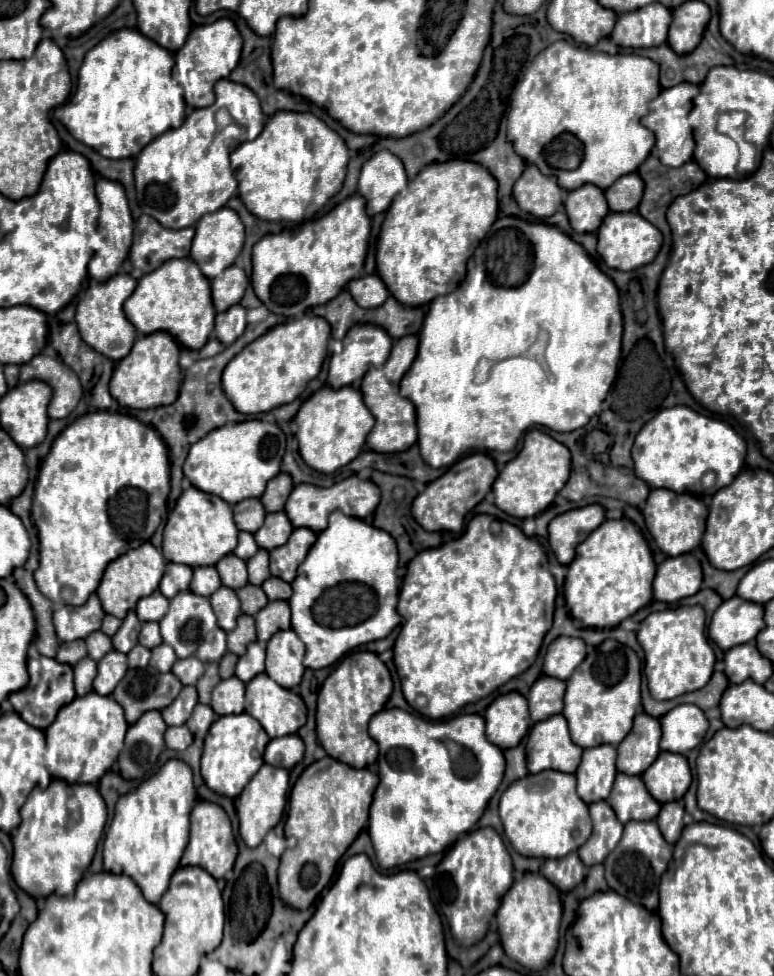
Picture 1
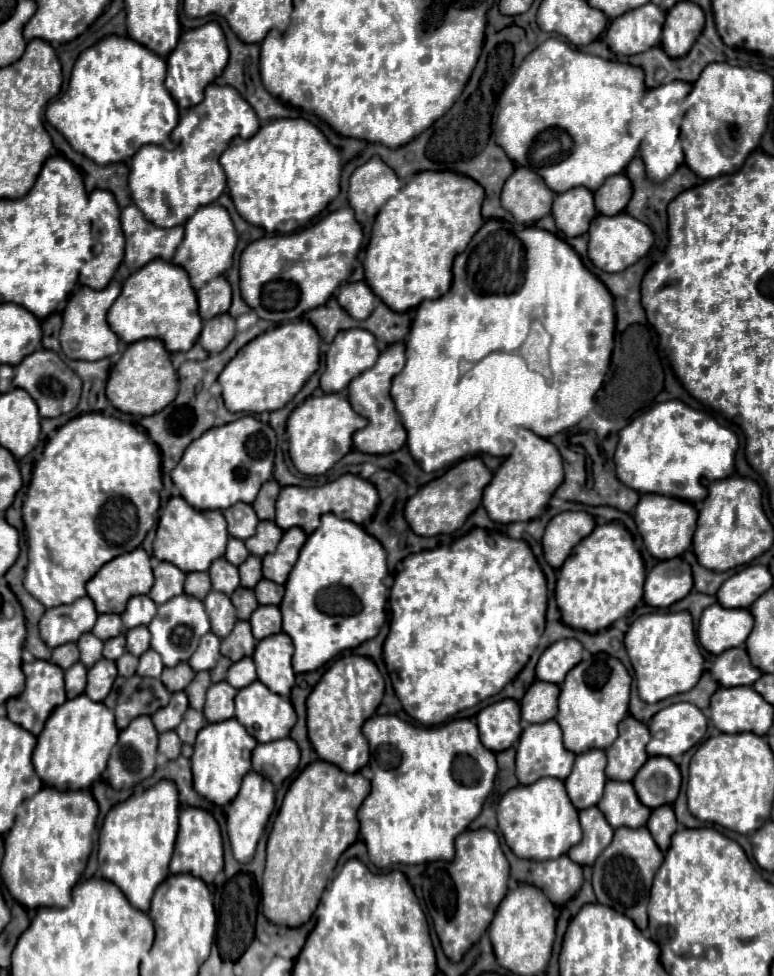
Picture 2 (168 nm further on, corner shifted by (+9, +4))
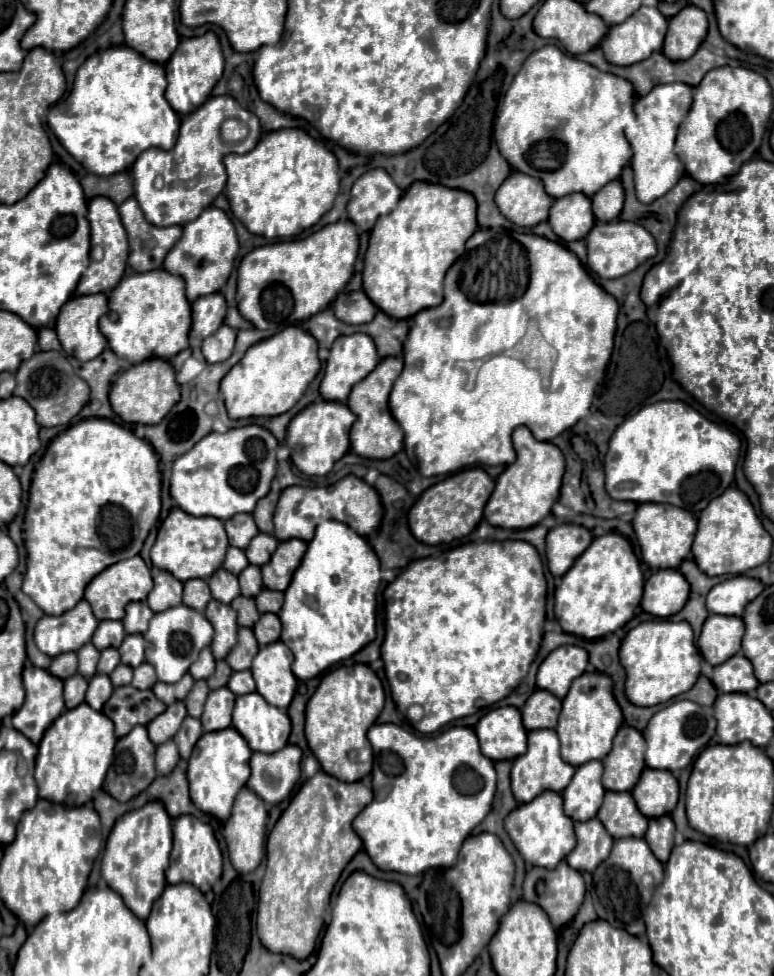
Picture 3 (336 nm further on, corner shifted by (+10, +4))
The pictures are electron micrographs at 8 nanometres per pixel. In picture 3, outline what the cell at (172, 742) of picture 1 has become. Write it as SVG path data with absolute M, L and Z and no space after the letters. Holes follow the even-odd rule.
M173 740L157 746L157 758L155 758L155 770L161 776L169 776L173 772L173 768L179 762L179 752Z

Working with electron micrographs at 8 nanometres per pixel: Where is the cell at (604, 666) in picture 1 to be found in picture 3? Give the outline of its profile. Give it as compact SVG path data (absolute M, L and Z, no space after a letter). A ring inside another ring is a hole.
M585 672L571 684L569 694L563 700L559 724L555 728L561 740L561 758L571 766L581 766L589 760L603 760L611 750L611 742L621 722L623 714L613 698L611 678L597 672Z

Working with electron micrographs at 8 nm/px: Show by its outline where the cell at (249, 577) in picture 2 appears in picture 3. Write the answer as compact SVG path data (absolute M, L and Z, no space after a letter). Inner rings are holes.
M247 566L239 574L239 584L241 584L241 594L247 598L255 598L263 590L261 582L261 568L259 566Z

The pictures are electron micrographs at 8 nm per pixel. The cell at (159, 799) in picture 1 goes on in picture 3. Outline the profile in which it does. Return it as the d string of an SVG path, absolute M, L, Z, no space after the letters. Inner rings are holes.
M149 802L149 806L125 814L125 818L117 820L117 826L113 826L107 838L101 862L101 878L111 890L121 894L125 906L129 906L129 910L133 910L133 914L137 914L141 920L149 916L153 902L161 896L167 884L165 870L169 866L171 842L171 818L165 814L161 802Z

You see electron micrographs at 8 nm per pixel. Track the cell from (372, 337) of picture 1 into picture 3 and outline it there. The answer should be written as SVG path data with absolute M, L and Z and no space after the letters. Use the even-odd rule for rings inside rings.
M351 334L351 336L337 338L333 348L331 348L331 356L325 364L325 376L323 376L319 386L319 392L323 400L345 404L345 400L349 398L351 388L355 384L359 384L377 364L379 364L379 354L375 350L373 340L367 334Z

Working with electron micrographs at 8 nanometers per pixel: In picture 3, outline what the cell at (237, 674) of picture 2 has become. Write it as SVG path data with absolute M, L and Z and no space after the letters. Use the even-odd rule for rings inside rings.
M249 670L233 672L233 676L231 676L227 688L233 690L233 694L237 694L237 696L251 694L251 692L255 692L255 680L253 680L253 676L251 676Z

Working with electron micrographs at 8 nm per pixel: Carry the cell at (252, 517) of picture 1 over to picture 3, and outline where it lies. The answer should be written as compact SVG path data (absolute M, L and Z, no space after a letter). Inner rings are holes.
M251 514L233 516L231 520L225 522L225 530L229 536L229 544L235 548L241 548L241 550L245 550L249 546L249 542L259 534Z

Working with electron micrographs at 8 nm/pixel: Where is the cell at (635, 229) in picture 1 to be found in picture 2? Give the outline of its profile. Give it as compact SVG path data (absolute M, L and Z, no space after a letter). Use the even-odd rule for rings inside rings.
M620 212L616 216L598 214L598 218L594 218L594 222L590 224L588 236L590 236L588 258L592 260L592 264L596 268L600 268L604 272L622 272L624 268L632 266L642 256L646 256L654 244L652 230L644 222L638 222L636 218L632 218L626 212Z

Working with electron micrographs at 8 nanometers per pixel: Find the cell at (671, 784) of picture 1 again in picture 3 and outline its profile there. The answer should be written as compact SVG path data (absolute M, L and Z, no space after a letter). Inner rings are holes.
M645 768L643 780L637 782L631 794L645 818L659 818L675 810L679 800L679 784L667 770Z

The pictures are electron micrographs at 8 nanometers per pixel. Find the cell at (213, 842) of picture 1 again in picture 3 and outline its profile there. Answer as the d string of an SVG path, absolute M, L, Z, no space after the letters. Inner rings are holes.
M191 814L173 820L173 852L171 852L171 866L165 876L167 876L167 884L187 882L199 888L203 894L211 890L211 886L221 876L221 850L209 824L197 820Z

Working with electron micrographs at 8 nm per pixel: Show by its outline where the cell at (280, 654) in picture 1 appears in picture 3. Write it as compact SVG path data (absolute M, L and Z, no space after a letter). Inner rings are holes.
M281 640L263 646L253 658L251 674L257 684L257 692L277 708L287 708L297 686L297 678L291 672L293 652Z

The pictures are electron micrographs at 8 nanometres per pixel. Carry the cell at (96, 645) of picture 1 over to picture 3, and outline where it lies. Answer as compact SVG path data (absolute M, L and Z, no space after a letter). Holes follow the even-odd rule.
M85 644L79 652L79 674L83 678L93 678L95 676L95 670L97 670L97 658L99 658L99 650L93 646L93 644Z

